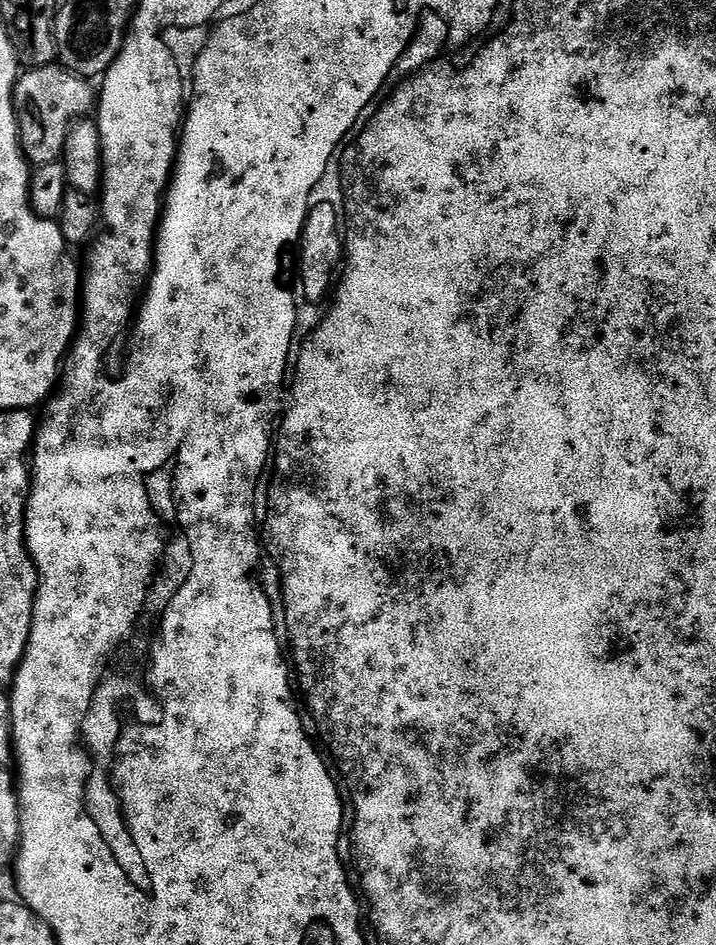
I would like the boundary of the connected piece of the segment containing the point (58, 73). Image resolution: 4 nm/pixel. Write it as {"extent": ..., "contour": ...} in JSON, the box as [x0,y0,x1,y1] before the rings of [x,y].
{"extent":[12,63,94,168],"contour":[[[59,63],[47,64],[44,68],[21,71],[16,80],[12,101],[16,107],[16,121],[20,131],[20,148],[29,165],[41,168],[57,163],[63,157],[68,131],[75,121],[87,117],[94,108],[94,88],[87,79],[61,68]]]}

